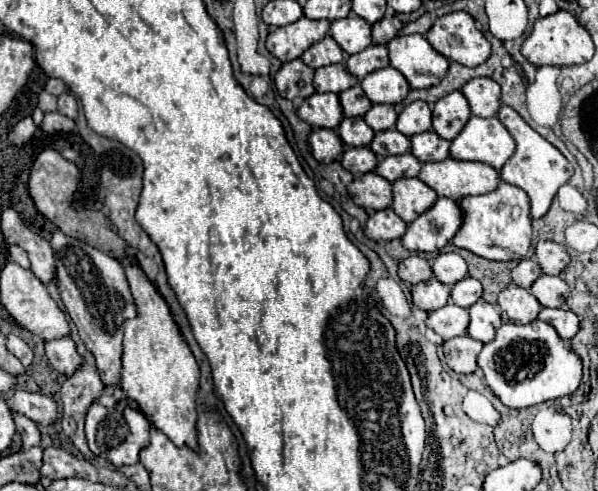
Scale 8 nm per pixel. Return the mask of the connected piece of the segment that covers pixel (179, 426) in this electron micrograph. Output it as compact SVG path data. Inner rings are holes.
M119 257L125 267L129 289L137 307L137 317L123 323L123 367L121 381L113 389L107 389L97 403L105 407L117 405L121 399L135 401L139 411L151 421L151 425L163 431L177 447L189 447L197 451L197 411L195 397L199 389L199 367L197 361L183 339L169 305L157 293L155 285L149 281L145 271L133 257Z

